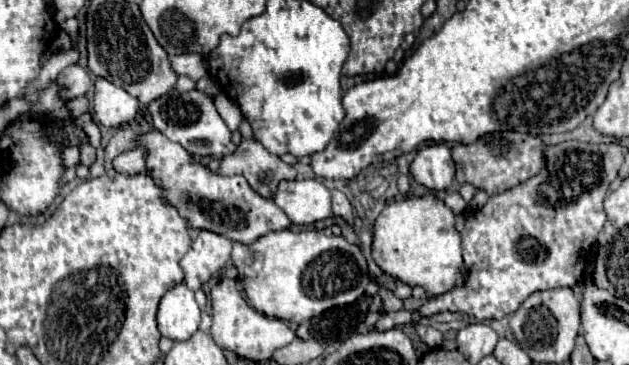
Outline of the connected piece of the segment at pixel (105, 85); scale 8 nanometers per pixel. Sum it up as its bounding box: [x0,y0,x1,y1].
[93,78,139,128]

